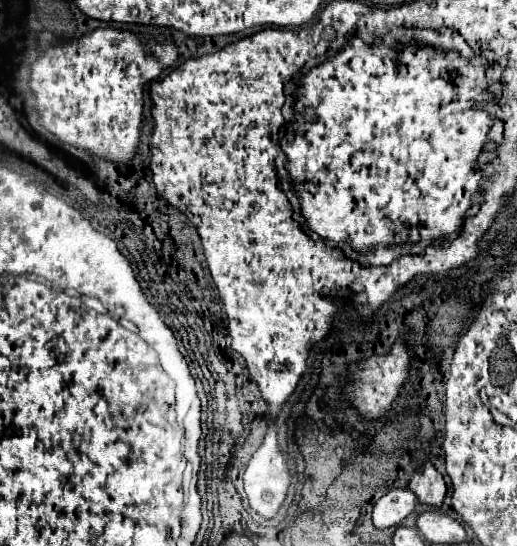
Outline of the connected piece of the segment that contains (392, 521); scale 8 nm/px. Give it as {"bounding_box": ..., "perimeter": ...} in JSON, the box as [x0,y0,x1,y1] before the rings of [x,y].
{"bounding_box":[372,489,416,529],"perimeter":[[[392,489],[374,503],[372,521],[378,529],[398,527],[416,507],[416,495],[410,489]]]}

